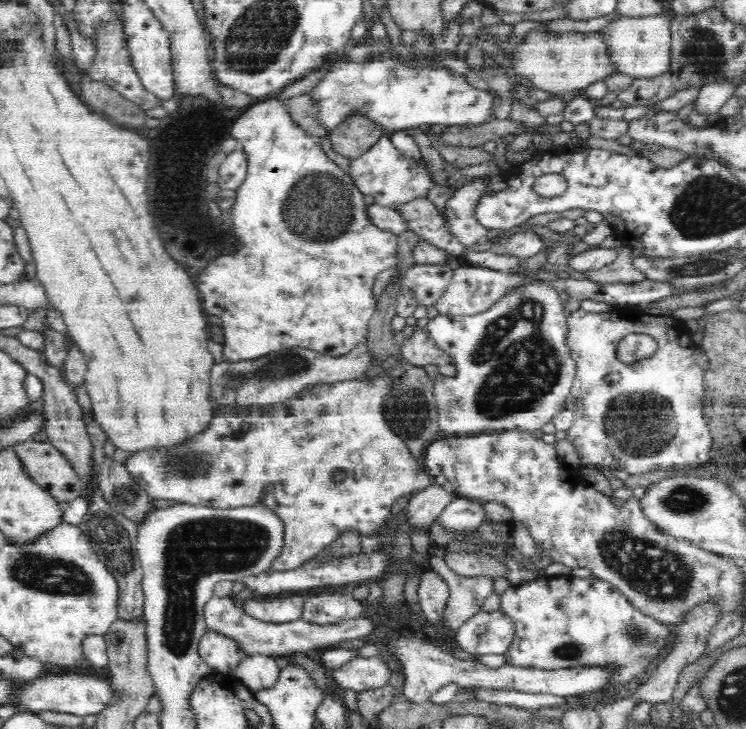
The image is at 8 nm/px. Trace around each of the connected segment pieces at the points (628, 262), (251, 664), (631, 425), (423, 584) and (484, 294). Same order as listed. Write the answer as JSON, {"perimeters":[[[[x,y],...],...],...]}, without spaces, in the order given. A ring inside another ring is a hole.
{"perimeters":[[[[629,248],[618,249],[617,260],[602,271],[589,273],[589,281],[600,285],[638,285],[646,283],[649,277],[632,266],[633,256]]],[[[265,654],[250,655],[236,668],[234,676],[240,678],[252,691],[274,688],[281,672],[275,659],[275,656]]],[[[617,308],[592,314],[580,309],[567,318],[567,345],[577,370],[566,400],[573,411],[573,422],[566,430],[566,438],[582,465],[642,476],[658,471],[685,475],[706,464],[711,449],[711,434],[703,411],[703,397],[707,390],[706,367],[697,363],[700,355],[697,340],[686,321],[676,320],[667,313],[630,312]],[[629,335],[652,337],[657,344],[656,354],[630,366],[622,364],[617,359],[617,348],[619,342]]],[[[434,572],[424,573],[418,584],[418,602],[428,622],[437,621],[449,597],[448,583]]],[[[468,263],[454,271],[450,285],[443,291],[441,298],[436,302],[436,307],[439,315],[476,315],[480,312],[485,312],[500,298],[501,294],[506,294],[510,287],[522,284],[530,280],[521,274],[510,274],[508,272],[496,272],[496,270],[489,270],[481,268]]]]}

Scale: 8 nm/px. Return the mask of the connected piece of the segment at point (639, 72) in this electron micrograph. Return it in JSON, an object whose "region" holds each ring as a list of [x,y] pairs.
{"region":[[[669,8],[660,16],[646,18],[621,18],[614,20],[602,29],[605,40],[611,44],[612,61],[620,69],[620,73],[629,74],[635,80],[650,80],[670,74],[672,70],[672,22],[677,14]]]}

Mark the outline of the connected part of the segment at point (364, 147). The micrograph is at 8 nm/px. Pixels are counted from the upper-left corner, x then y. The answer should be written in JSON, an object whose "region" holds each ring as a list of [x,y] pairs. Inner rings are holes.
{"region":[[[354,116],[346,124],[328,133],[331,147],[340,157],[354,160],[368,152],[380,137],[388,133],[373,122]]]}

